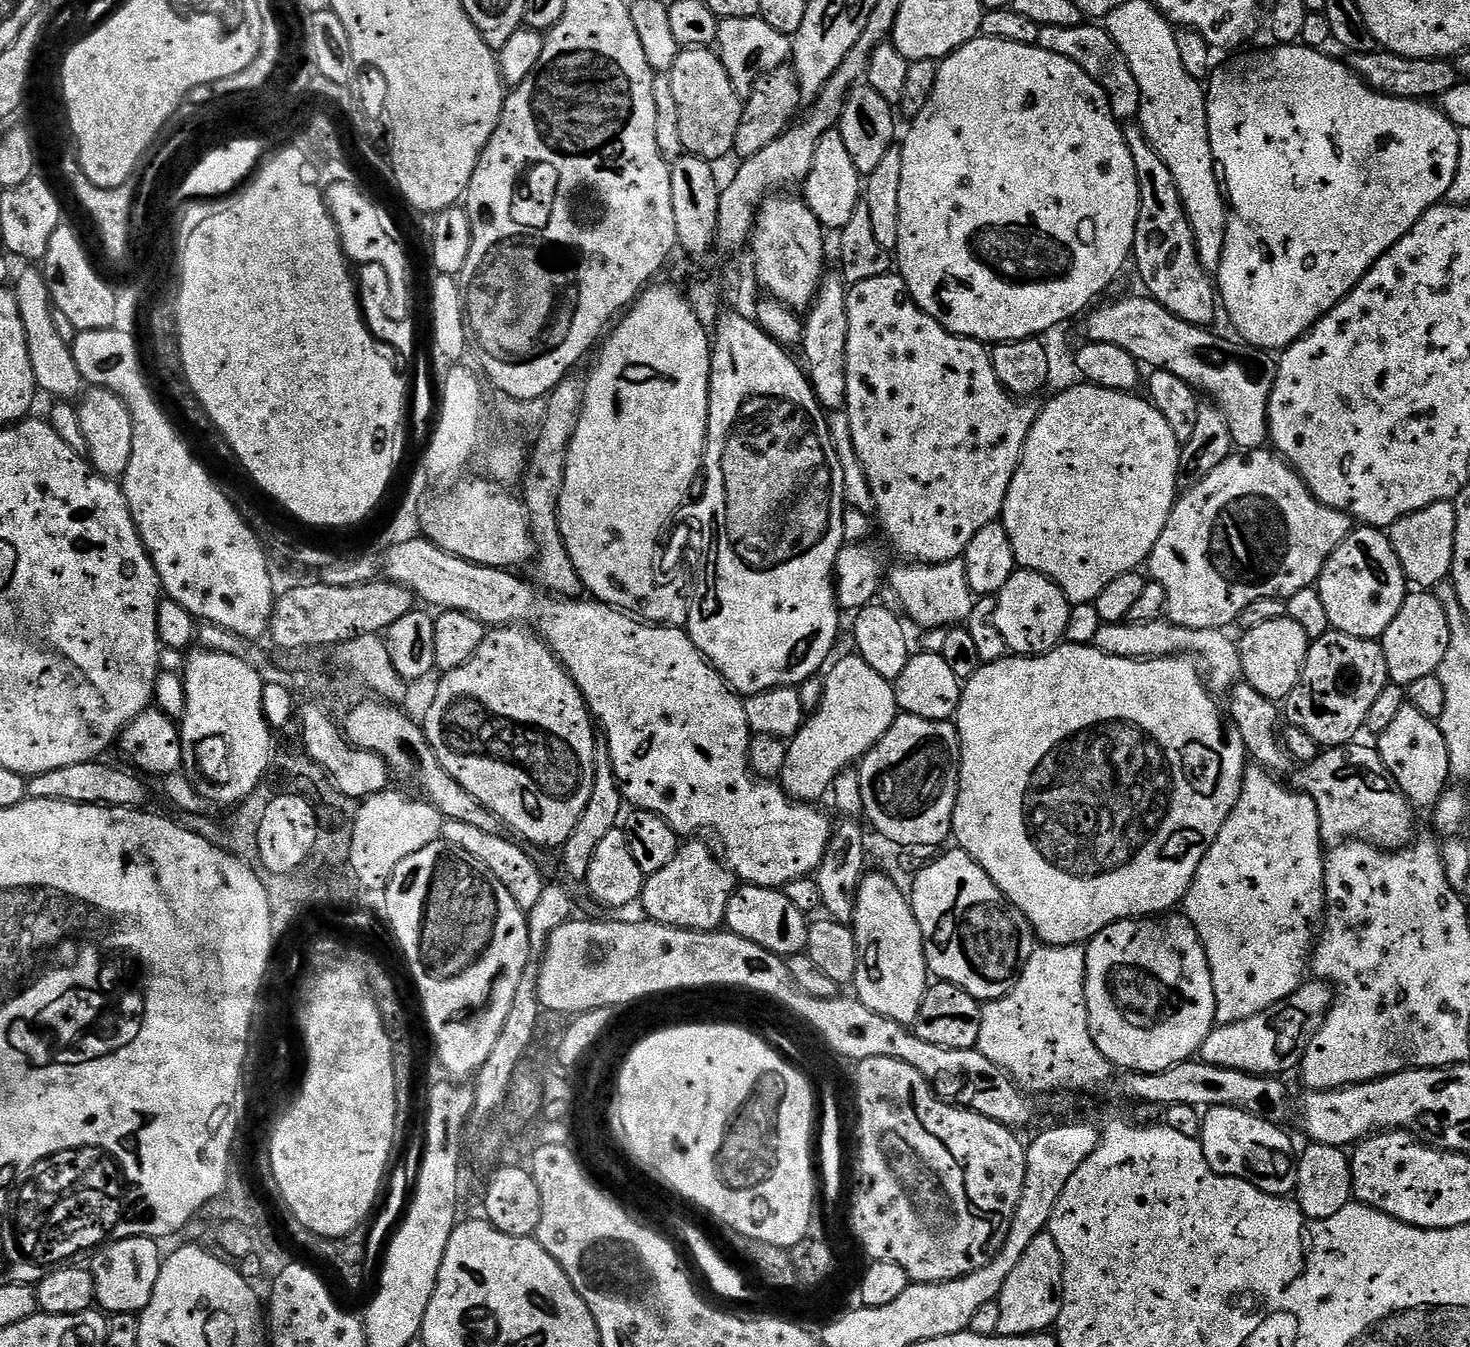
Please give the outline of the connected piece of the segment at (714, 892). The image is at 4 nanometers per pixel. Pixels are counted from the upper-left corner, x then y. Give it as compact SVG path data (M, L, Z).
M696 838L685 843L665 868L645 879L642 905L644 904L645 910L648 911L645 912L647 919L655 920L657 924L669 924L675 928L689 928L695 932L715 932L724 924L728 900L736 891L738 880L732 869L722 863L721 857L717 853L716 857L700 840L703 839Z

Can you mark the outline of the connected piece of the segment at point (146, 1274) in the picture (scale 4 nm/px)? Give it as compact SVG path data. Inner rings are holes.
M135 1236L125 1240L112 1240L109 1248L101 1247L90 1271L96 1283L96 1304L105 1313L131 1312L139 1314L150 1302L162 1263L162 1251L150 1236ZM104 1248L104 1249L103 1249Z

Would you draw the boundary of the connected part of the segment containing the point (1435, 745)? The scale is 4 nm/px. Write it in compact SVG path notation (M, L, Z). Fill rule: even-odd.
M1405 703L1404 708L1398 710L1398 718L1394 718L1394 722L1390 722L1390 726L1386 726L1386 730L1379 733L1378 740L1380 740L1378 751L1382 762L1388 767L1390 774L1396 779L1398 786L1406 794L1408 801L1417 809L1435 809L1436 803L1449 787L1452 775L1450 754L1446 750L1446 738L1442 738L1442 730L1439 723L1426 718L1426 714L1420 713L1419 710L1414 710L1412 704Z

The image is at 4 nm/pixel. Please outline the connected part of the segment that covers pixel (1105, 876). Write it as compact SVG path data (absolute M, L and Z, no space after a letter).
M1064 642L1046 653L1045 656L1013 655L1011 658L1005 658L993 664L985 664L963 685L960 693L960 705L954 717L956 732L960 735L960 793L956 799L954 814L952 815L952 836L954 840L960 843L957 844L959 851L970 854L970 858L974 858L974 862L978 862L978 866L982 866L982 870L986 870L986 874L990 874L994 886L998 886L998 890L1002 890L1005 898L1018 910L1022 910L1022 914L1026 914L1030 926L1036 932L1036 939L1041 945L1050 948L1070 946L1071 944L1084 946L1087 945L1088 941L1093 940L1099 932L1106 930L1106 926L1110 926L1114 922L1155 918L1161 914L1171 913L1175 909L1172 908L1175 904L1176 907L1183 905L1184 900L1188 897L1194 878L1198 874L1198 866L1202 866L1202 858L1206 858L1210 846L1214 846L1226 818L1230 818L1230 814L1242 794L1244 770L1250 764L1250 757L1244 750L1242 734L1238 734L1238 730L1226 719L1225 709L1221 705L1220 708L1216 705L1217 697L1210 691L1198 664L1198 669L1196 669L1196 664L1197 661L1189 655L1163 656L1160 660L1127 660L1126 658L1111 656L1087 644Z

